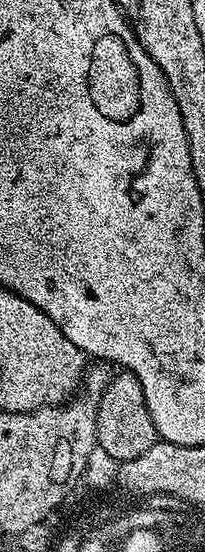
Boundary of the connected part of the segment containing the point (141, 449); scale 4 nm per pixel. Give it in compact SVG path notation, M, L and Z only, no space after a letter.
M119 370L103 390L98 413L95 414L95 437L97 448L116 463L140 457L158 441L156 426L146 407L141 382L132 371Z

